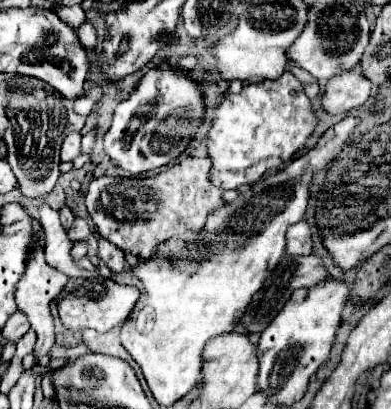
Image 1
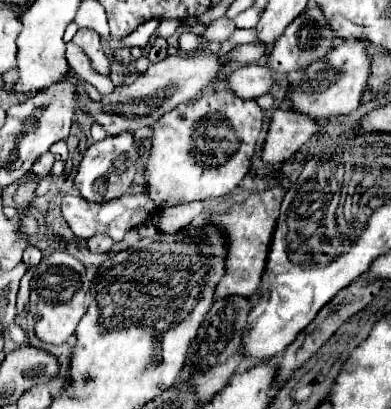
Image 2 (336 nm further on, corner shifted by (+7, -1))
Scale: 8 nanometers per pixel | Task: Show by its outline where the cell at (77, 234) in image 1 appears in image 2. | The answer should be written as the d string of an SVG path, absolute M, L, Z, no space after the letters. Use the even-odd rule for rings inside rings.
M32 268L30 272L26 272L26 276L24 276L24 278L22 278L22 282L20 282L16 299L18 314L21 314L28 304L28 296L30 296L30 280L32 280L34 270L36 270L36 268Z

